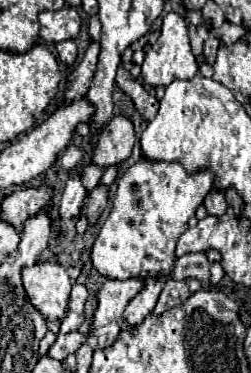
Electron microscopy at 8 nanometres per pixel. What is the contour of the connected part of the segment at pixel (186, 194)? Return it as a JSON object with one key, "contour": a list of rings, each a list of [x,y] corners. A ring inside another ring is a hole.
{"contour":[[[141,158],[119,178],[111,214],[93,244],[91,260],[95,270],[105,278],[143,280],[141,292],[135,294],[125,308],[125,320],[129,324],[141,324],[143,318],[153,312],[175,266],[177,238],[181,238],[181,234],[189,228],[189,220],[211,190],[211,170],[197,170],[189,174],[181,162],[153,162]]]}

